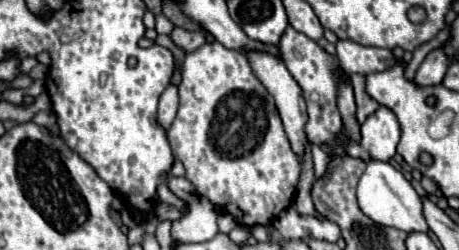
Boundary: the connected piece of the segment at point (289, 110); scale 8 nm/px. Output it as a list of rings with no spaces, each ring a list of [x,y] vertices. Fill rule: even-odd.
[[[249,52],[247,54],[249,62],[251,62],[251,68],[253,72],[257,74],[257,78],[261,80],[261,84],[273,94],[275,98],[275,104],[277,104],[277,110],[279,110],[279,116],[283,120],[283,128],[285,128],[285,134],[291,142],[291,150],[295,152],[295,156],[301,160],[305,156],[305,148],[309,146],[309,138],[307,138],[307,132],[305,132],[305,124],[307,124],[307,104],[305,104],[305,98],[303,98],[303,92],[299,88],[299,84],[295,82],[295,78],[289,74],[289,70],[285,68],[283,62],[275,60],[275,56],[271,54],[259,54],[259,52]]]

